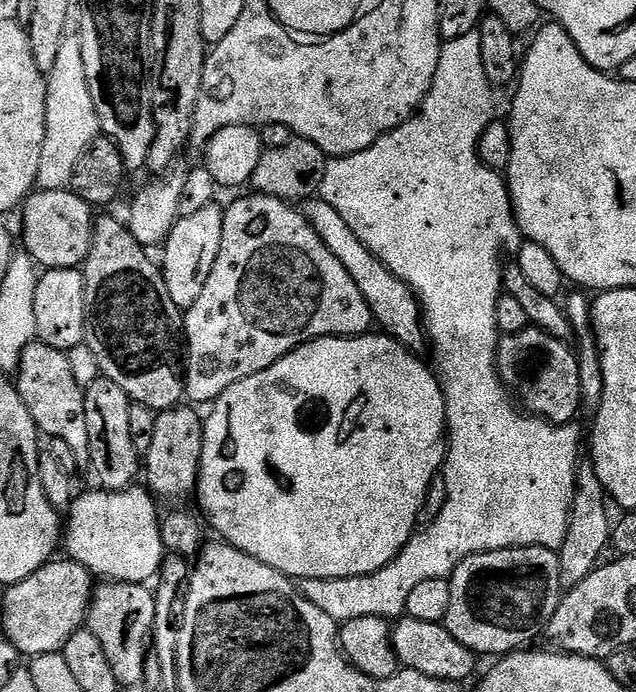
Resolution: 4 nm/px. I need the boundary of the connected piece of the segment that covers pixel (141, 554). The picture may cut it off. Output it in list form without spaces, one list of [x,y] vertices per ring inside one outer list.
[[[133,486],[125,492],[91,491],[85,496],[77,495],[67,509],[68,529],[64,532],[67,555],[86,566],[93,577],[117,584],[147,585],[160,567],[161,557],[156,556],[156,548],[161,543],[158,516],[148,512],[144,505],[145,489]]]

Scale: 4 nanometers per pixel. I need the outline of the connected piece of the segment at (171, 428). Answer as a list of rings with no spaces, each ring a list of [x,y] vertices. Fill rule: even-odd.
[[[192,406],[167,408],[155,417],[154,436],[148,450],[142,454],[142,480],[147,491],[168,504],[180,504],[194,492],[200,471],[200,455],[204,441],[204,420]]]

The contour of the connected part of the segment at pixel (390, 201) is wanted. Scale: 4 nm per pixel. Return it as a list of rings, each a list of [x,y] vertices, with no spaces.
[[[479,31],[462,34],[462,38],[443,41],[440,45],[438,70],[434,74],[432,88],[417,108],[416,113],[402,126],[395,128],[393,132],[388,132],[382,138],[378,138],[378,142],[374,142],[374,146],[370,146],[358,154],[329,159],[326,174],[322,178],[319,195],[330,206],[334,206],[334,210],[338,214],[342,214],[346,226],[350,226],[350,230],[358,236],[358,241],[362,242],[362,246],[366,246],[366,250],[370,250],[403,284],[408,285],[417,300],[420,301],[426,340],[430,348],[432,344],[432,356],[436,359],[434,371],[440,377],[440,386],[444,390],[446,418],[448,419],[446,455],[442,469],[442,475],[446,482],[446,506],[442,506],[442,514],[438,514],[438,518],[434,522],[430,522],[430,526],[413,532],[403,550],[375,574],[355,576],[354,578],[310,578],[299,581],[300,593],[310,602],[314,602],[314,606],[318,606],[318,610],[322,610],[322,614],[330,614],[330,618],[337,622],[354,618],[382,618],[389,622],[395,622],[405,615],[406,598],[410,598],[410,590],[414,590],[414,586],[418,586],[418,582],[430,582],[430,578],[448,580],[452,571],[460,563],[479,552],[493,552],[503,548],[535,548],[541,542],[552,542],[548,540],[559,542],[563,540],[568,529],[568,513],[572,511],[572,499],[576,497],[576,470],[582,459],[580,432],[576,429],[577,425],[575,423],[550,424],[547,420],[525,414],[514,403],[508,389],[501,384],[500,374],[496,370],[498,329],[494,322],[494,310],[498,298],[502,295],[504,283],[504,268],[502,263],[500,264],[500,255],[504,252],[504,244],[514,243],[513,245],[515,245],[521,239],[521,235],[516,226],[516,218],[512,215],[512,199],[508,193],[505,177],[499,172],[490,170],[480,160],[480,139],[494,119],[492,95],[494,92],[486,78],[486,70],[482,70],[482,38]]]

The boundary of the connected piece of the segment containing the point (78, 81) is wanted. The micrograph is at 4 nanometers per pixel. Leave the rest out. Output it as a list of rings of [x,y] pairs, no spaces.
[[[68,42],[62,44],[53,69],[46,73],[46,87],[43,92],[44,145],[40,159],[39,183],[44,186],[68,186],[72,183],[74,166],[78,166],[78,158],[82,158],[82,154],[86,154],[86,150],[101,135],[98,114],[90,98],[86,66],[82,66],[79,47],[72,45],[71,48]]]

